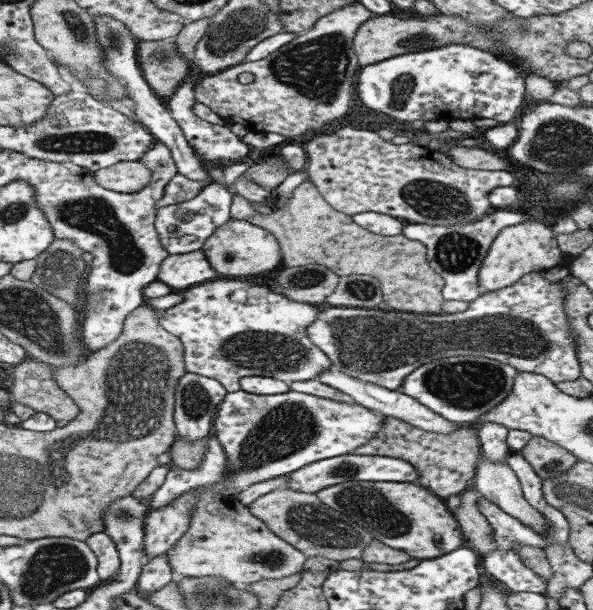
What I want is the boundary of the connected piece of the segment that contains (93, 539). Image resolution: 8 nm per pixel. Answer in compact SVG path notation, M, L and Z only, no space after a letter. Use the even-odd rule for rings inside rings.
M102 531L91 534L85 541L97 558L99 583L111 580L121 567L119 552L112 538Z

